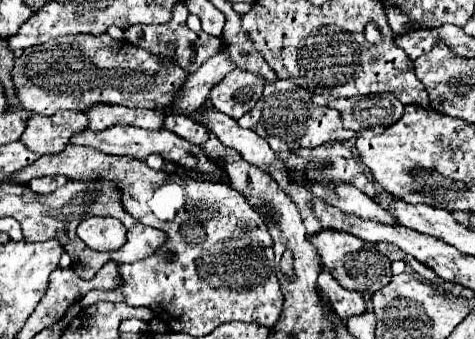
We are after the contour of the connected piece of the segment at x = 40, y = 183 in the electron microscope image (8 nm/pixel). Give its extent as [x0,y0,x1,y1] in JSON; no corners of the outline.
[28,175,68,195]

